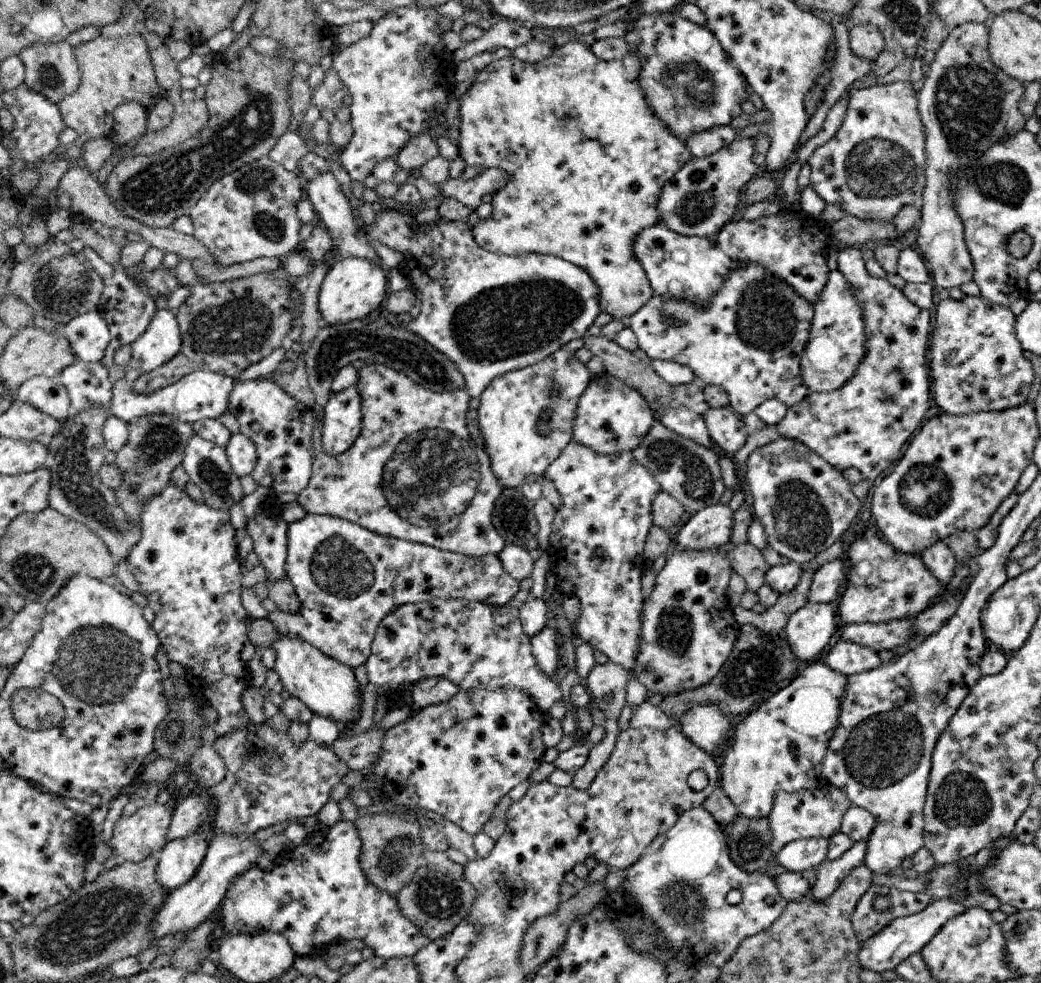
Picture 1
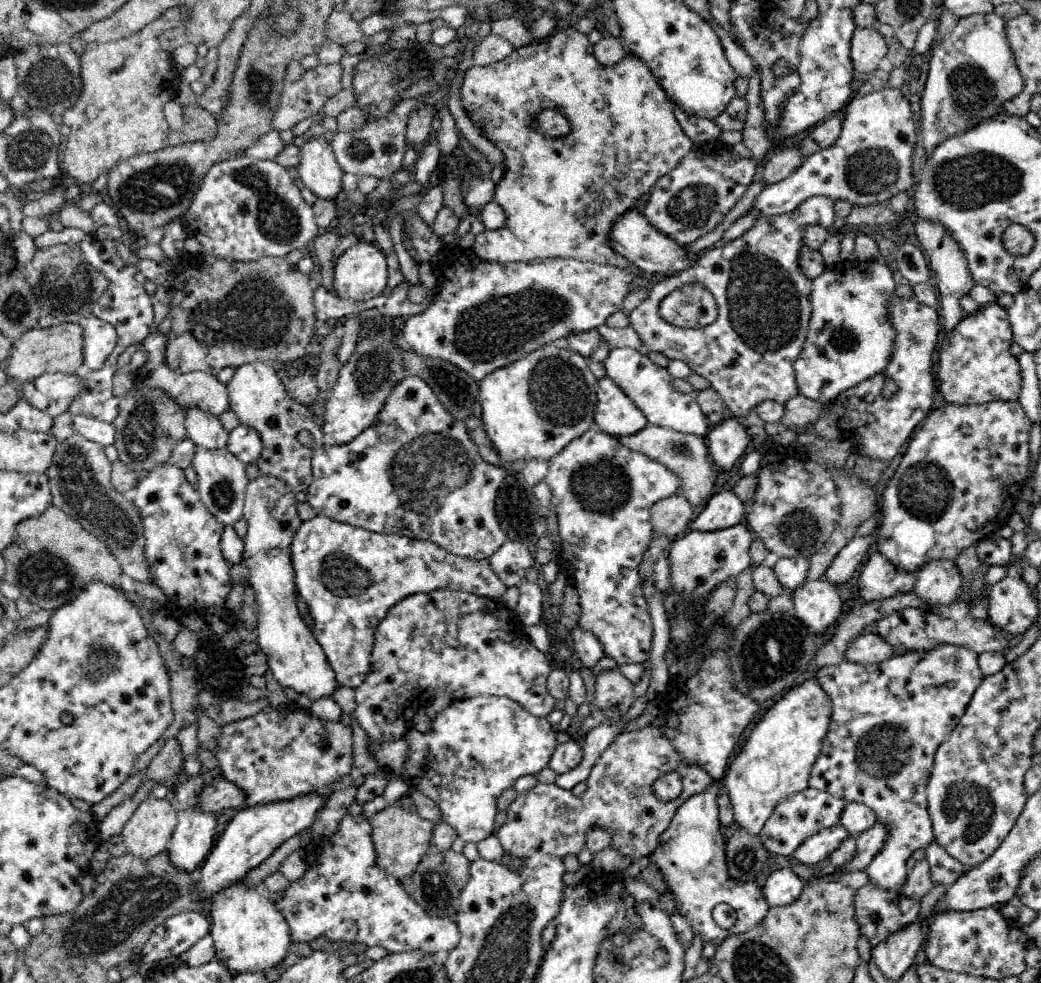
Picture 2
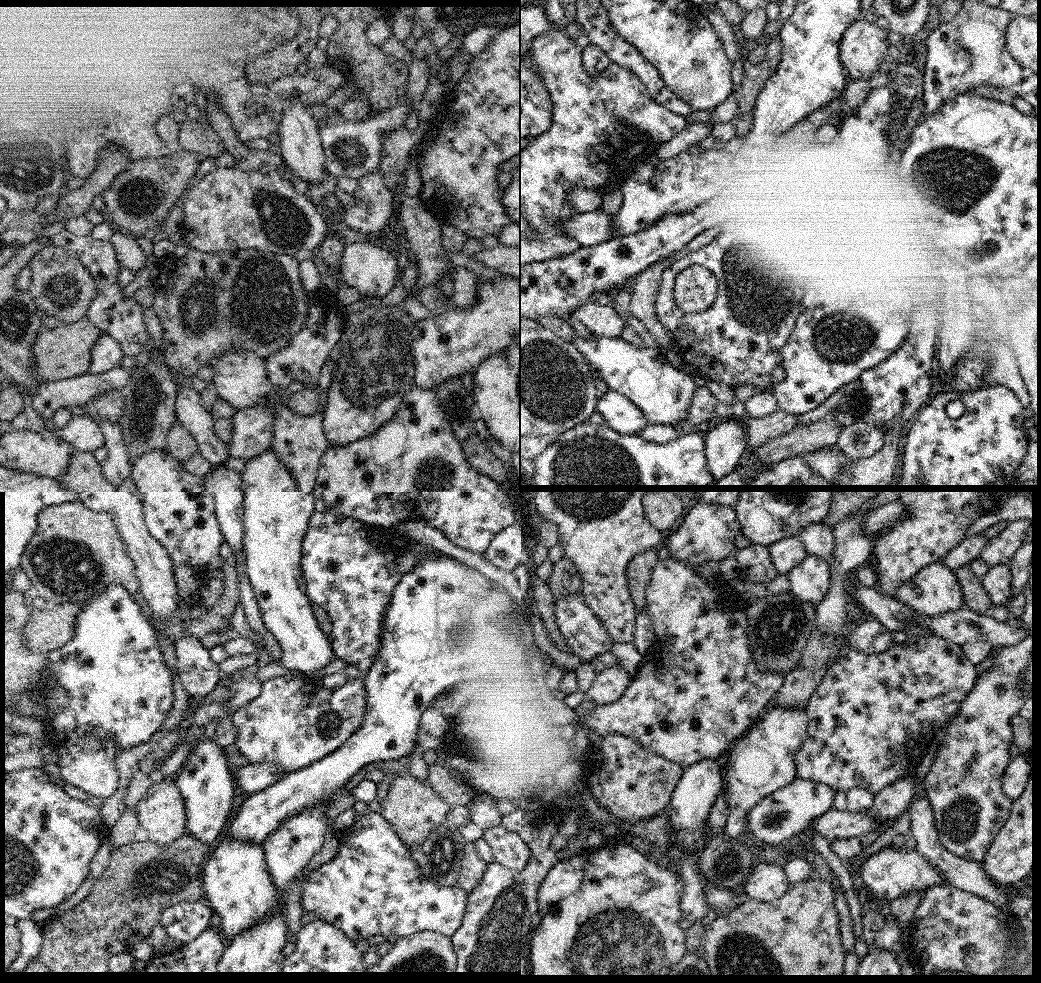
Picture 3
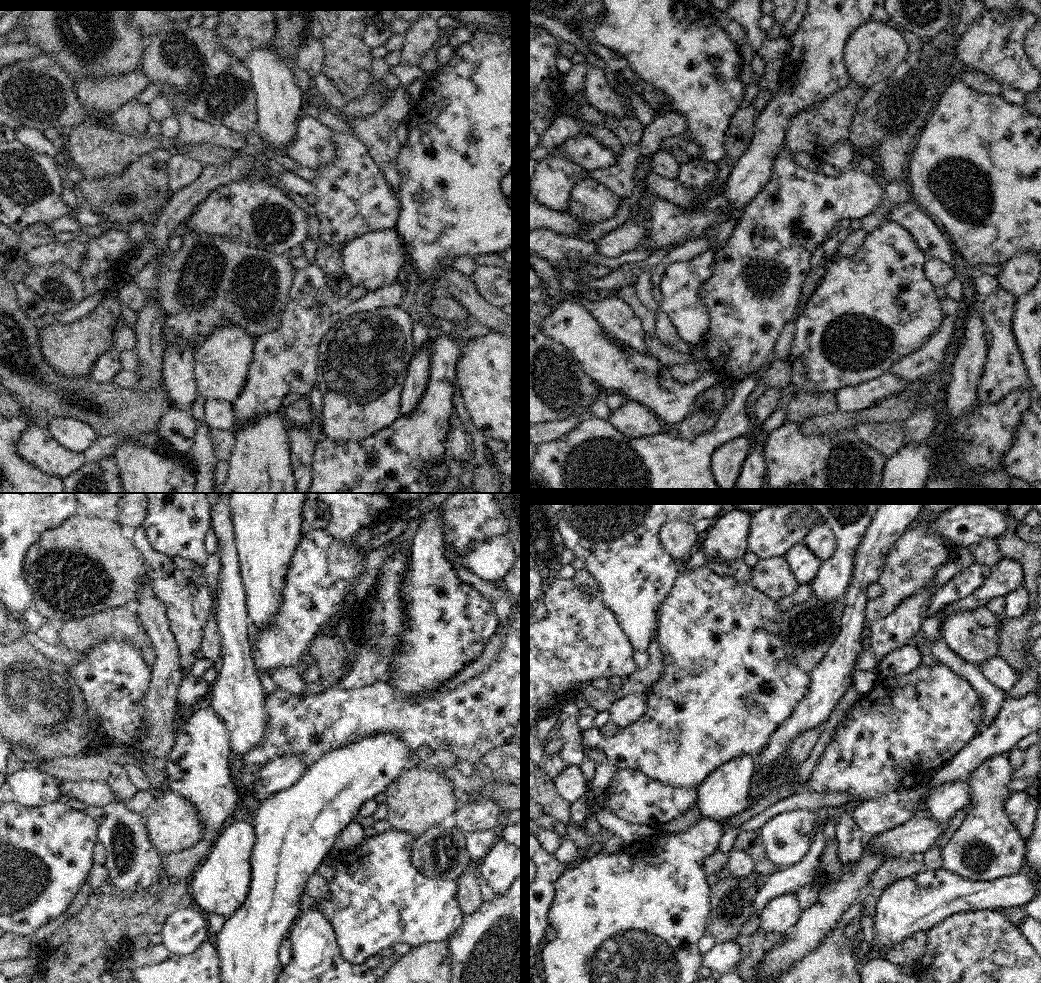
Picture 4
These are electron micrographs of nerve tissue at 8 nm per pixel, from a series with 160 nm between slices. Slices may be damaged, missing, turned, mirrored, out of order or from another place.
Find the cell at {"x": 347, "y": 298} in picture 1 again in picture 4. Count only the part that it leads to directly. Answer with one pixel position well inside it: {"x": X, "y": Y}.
{"x": 373, "y": 260}

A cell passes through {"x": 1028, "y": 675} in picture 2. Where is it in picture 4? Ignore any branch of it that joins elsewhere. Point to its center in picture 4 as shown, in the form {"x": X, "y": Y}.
{"x": 987, "y": 847}

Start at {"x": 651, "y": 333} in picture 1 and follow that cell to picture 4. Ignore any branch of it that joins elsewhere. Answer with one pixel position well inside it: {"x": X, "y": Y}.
{"x": 757, "y": 289}

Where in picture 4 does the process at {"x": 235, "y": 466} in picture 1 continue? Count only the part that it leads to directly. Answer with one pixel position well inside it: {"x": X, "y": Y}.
{"x": 286, "y": 360}

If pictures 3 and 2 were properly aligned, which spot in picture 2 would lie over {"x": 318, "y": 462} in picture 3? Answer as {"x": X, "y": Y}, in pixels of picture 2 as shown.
{"x": 320, "y": 456}

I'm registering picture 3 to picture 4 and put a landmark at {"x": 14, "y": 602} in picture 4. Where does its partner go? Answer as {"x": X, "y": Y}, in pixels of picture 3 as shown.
{"x": 19, "y": 589}

